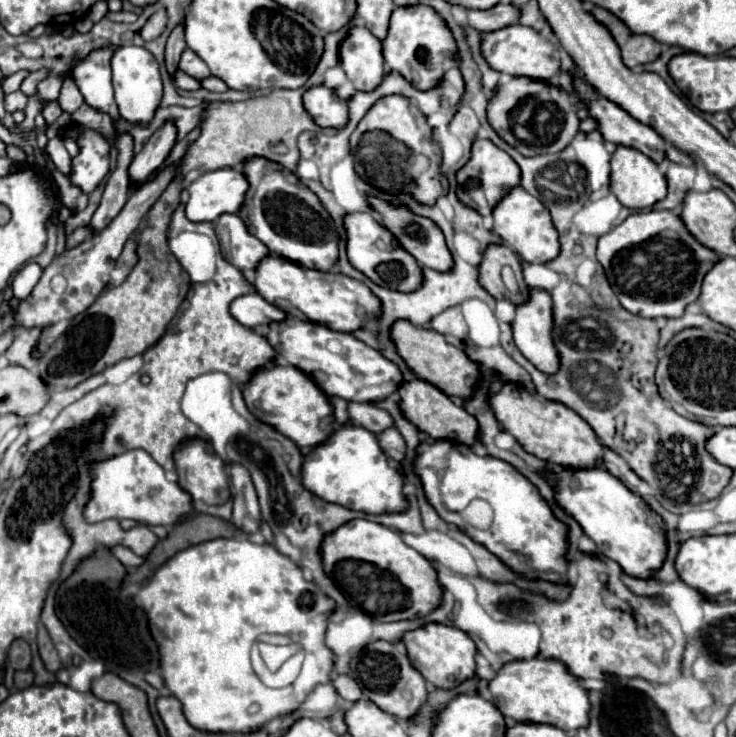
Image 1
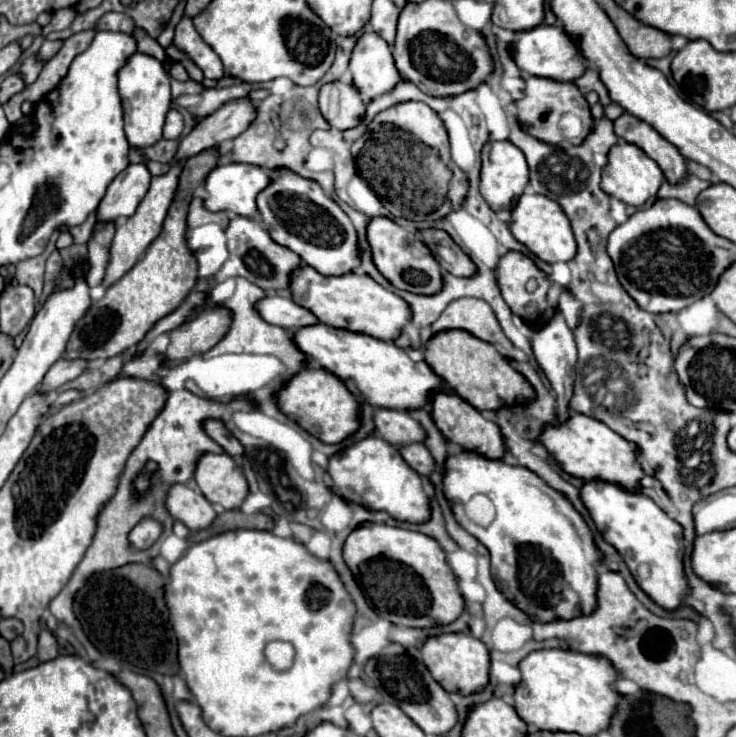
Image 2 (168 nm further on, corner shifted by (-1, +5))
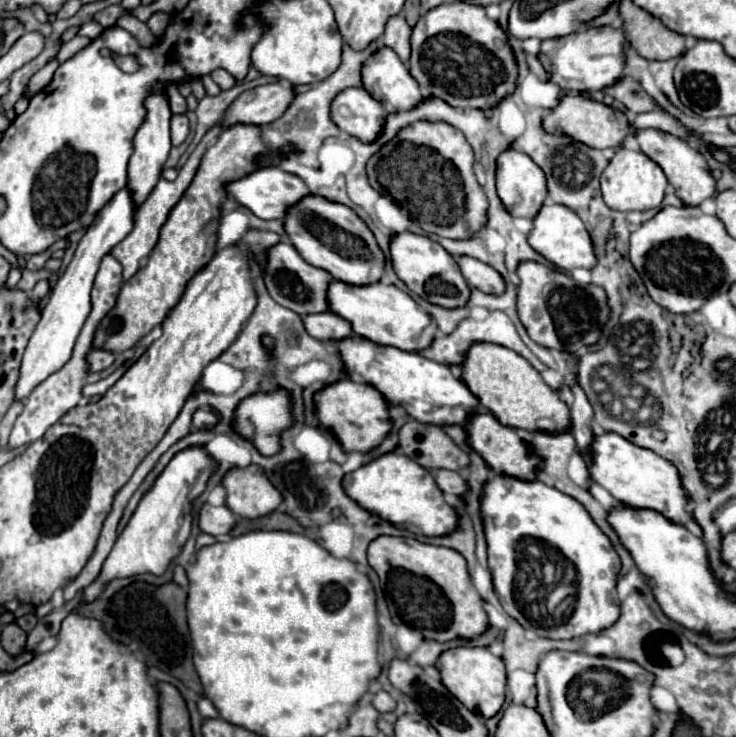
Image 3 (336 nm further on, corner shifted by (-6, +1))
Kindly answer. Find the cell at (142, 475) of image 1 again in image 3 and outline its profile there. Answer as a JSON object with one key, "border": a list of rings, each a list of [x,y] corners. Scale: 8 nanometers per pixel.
{"border":[[[204,505],[200,509],[200,521],[198,521],[202,533],[208,533],[208,535],[226,535],[230,533],[230,529],[236,525],[236,519],[234,519],[234,513],[222,505],[222,507],[212,507],[212,505]]]}

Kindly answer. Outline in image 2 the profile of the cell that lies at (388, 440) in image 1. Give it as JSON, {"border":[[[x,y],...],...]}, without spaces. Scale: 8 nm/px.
{"border":[[[409,443],[405,447],[399,447],[401,457],[405,459],[405,463],[417,471],[421,477],[427,477],[433,469],[433,459],[427,451],[427,447],[423,443]]]}

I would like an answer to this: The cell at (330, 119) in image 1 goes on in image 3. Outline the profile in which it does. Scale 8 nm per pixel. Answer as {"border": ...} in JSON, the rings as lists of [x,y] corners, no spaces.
{"border":[[[360,87],[344,89],[332,101],[332,121],[348,135],[364,143],[376,141],[386,123],[388,111]]]}

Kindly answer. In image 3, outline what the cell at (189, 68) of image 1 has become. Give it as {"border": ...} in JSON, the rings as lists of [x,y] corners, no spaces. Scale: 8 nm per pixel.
{"border":[[[216,69],[216,71],[212,71],[210,75],[212,75],[212,79],[220,85],[220,89],[232,89],[232,87],[236,85],[236,79],[234,79],[228,71],[224,71],[224,69]]]}

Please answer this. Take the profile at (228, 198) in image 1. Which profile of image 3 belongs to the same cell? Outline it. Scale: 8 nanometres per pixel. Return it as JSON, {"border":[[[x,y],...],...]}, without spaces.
{"border":[[[278,167],[258,169],[254,173],[246,175],[244,179],[238,179],[238,181],[230,183],[226,187],[226,191],[228,191],[228,195],[232,199],[236,199],[240,205],[250,209],[260,219],[280,219],[280,217],[286,215],[288,207],[292,207],[294,203],[298,203],[300,199],[304,199],[306,195],[312,193],[300,177],[296,177],[292,173],[286,173],[286,171],[278,169]]]}

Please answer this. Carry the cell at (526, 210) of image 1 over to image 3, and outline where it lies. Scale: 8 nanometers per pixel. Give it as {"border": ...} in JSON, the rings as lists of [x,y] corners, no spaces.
{"border":[[[546,203],[540,209],[540,213],[534,217],[534,229],[528,237],[528,243],[532,245],[534,251],[538,251],[542,257],[546,257],[550,263],[564,271],[572,271],[576,267],[592,269],[596,265],[594,245],[582,219],[572,209],[558,203]]]}

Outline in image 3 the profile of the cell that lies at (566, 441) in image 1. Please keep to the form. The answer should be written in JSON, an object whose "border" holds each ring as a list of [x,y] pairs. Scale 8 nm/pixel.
{"border":[[[616,433],[596,435],[592,443],[592,453],[594,453],[594,463],[590,465],[590,475],[616,501],[634,509],[654,509],[662,513],[668,521],[678,525],[686,525],[688,521],[694,521],[694,517],[686,511],[688,495],[682,487],[678,469],[668,459],[660,457],[650,449],[638,447]]]}

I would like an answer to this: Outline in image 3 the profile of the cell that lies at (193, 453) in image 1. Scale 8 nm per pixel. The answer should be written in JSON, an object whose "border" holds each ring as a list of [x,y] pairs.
{"border":[[[258,465],[230,469],[222,479],[222,485],[228,491],[226,505],[244,519],[264,517],[282,503],[282,493],[266,479],[266,473]]]}

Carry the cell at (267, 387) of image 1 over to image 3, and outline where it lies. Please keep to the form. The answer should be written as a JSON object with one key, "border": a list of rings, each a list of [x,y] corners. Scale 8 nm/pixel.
{"border":[[[340,379],[338,383],[328,385],[320,393],[316,393],[314,403],[316,403],[322,425],[338,437],[338,441],[346,453],[350,453],[350,451],[368,453],[368,451],[376,449],[388,437],[388,433],[392,429],[390,407],[386,403],[386,397],[376,387],[370,387],[368,383]]]}

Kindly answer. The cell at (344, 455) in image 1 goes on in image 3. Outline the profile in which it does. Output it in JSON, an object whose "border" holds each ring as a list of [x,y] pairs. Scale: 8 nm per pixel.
{"border":[[[386,453],[358,471],[344,475],[342,483],[346,495],[360,507],[392,525],[404,525],[410,533],[426,537],[450,535],[450,531],[454,531],[454,523],[458,523],[458,513],[444,501],[444,495],[434,483],[432,473],[406,455]]]}

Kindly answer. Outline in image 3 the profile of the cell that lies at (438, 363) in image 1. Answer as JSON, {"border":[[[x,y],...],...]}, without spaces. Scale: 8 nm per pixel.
{"border":[[[492,343],[472,345],[464,361],[462,381],[480,399],[480,405],[488,409],[502,425],[514,429],[538,431],[538,421],[548,417],[556,423],[558,431],[570,429],[570,409],[560,399],[558,391],[546,385],[542,375],[522,355],[506,347],[492,345]]]}

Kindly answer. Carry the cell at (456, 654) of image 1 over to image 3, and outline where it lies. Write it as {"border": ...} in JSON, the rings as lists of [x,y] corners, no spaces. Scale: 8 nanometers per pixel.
{"border":[[[458,647],[444,651],[440,657],[440,677],[446,689],[466,705],[466,709],[490,719],[506,699],[506,667],[504,661],[492,655],[486,647]]]}

